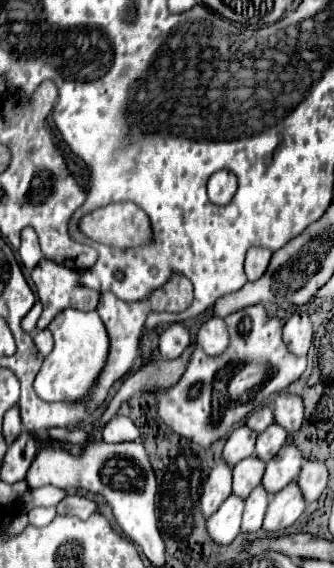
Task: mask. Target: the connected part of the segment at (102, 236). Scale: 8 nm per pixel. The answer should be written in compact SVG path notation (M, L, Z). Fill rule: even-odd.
M111 204L81 218L81 232L113 248L147 246L153 240L149 216L135 204Z

